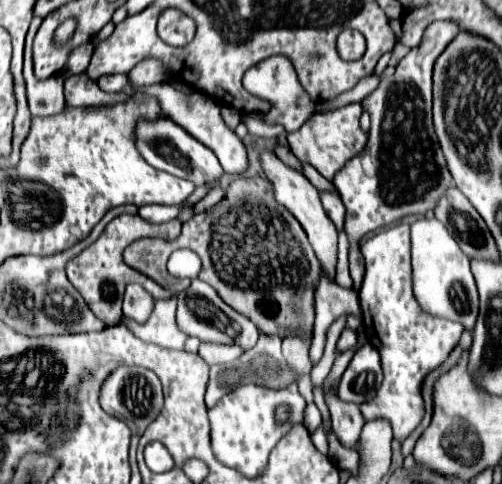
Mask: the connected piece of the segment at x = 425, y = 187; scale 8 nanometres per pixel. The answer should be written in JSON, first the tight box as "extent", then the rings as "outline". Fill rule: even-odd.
{"extent":[332,22,458,292],"outline":[[[434,22],[428,28],[428,34],[424,34],[424,42],[400,60],[394,76],[382,78],[378,88],[362,100],[362,106],[370,112],[370,120],[388,124],[390,138],[386,172],[373,170],[375,164],[366,152],[361,158],[354,156],[332,180],[340,198],[344,198],[344,230],[352,242],[350,274],[356,292],[360,290],[364,276],[364,258],[358,250],[358,240],[376,228],[398,222],[402,216],[434,210],[438,200],[454,182],[432,124],[432,70],[436,58],[446,50],[456,34],[458,30],[454,22]]]}

